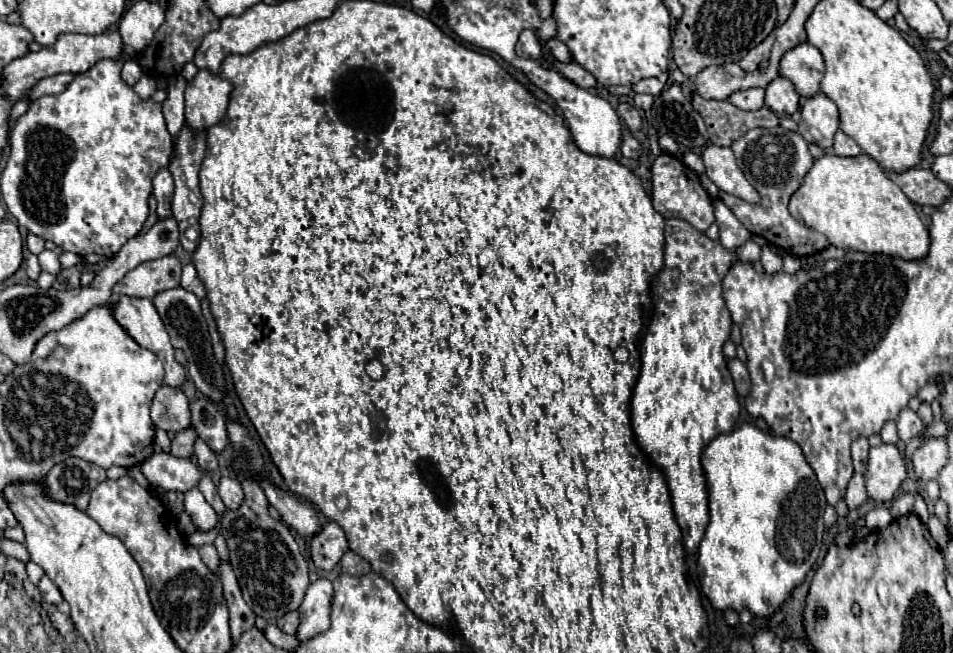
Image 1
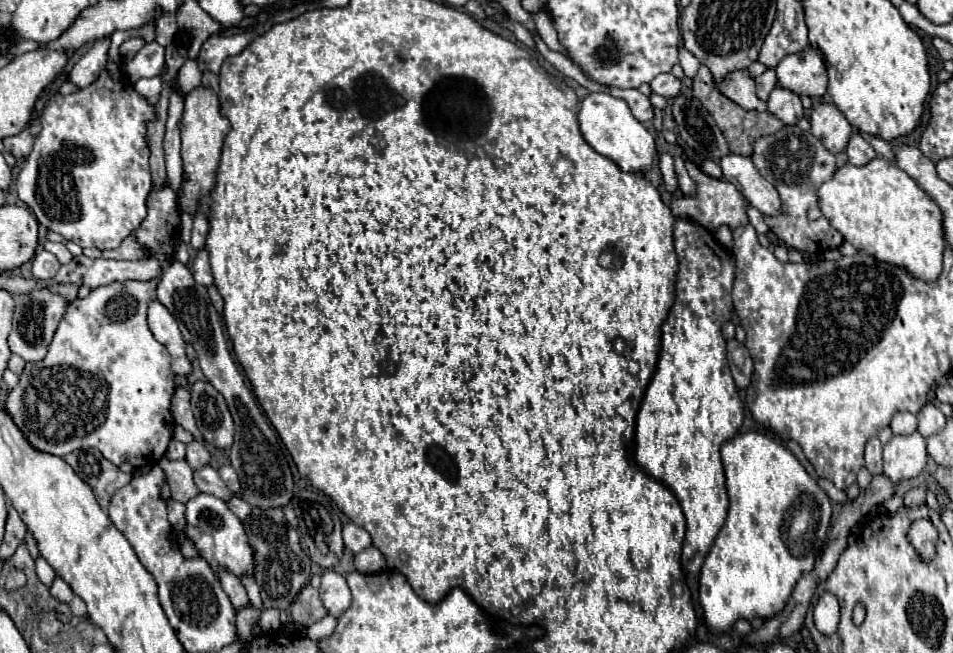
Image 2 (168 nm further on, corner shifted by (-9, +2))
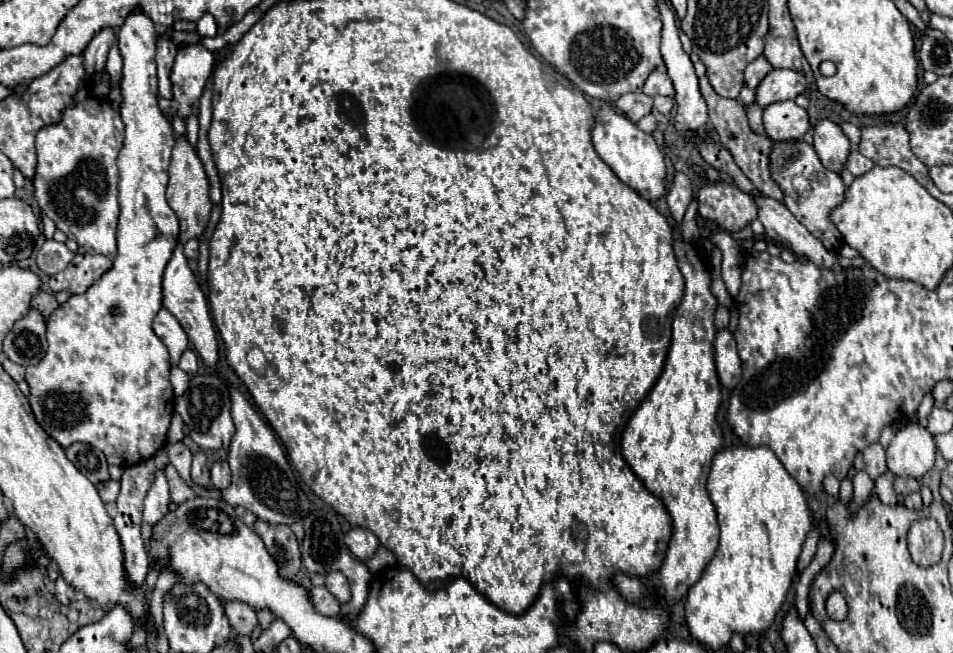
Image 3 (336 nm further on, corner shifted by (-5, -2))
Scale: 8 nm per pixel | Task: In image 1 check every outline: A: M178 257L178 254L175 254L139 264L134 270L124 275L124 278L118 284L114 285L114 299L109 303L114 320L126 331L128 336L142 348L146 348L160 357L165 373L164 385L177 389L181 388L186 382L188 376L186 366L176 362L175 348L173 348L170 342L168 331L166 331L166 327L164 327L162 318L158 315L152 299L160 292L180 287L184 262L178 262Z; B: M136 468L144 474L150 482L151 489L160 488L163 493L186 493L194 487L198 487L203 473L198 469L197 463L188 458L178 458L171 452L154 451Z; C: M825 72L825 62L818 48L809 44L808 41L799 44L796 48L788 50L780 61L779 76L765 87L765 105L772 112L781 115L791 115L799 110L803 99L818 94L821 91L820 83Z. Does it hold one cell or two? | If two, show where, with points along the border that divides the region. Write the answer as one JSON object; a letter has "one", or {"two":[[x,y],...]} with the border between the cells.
{"A":{"two":[[114,298],[125,294],[148,298],[151,301]]},"B":"one","C":{"two":[[779,75],[787,77],[792,82],[795,91],[802,99]]}}

